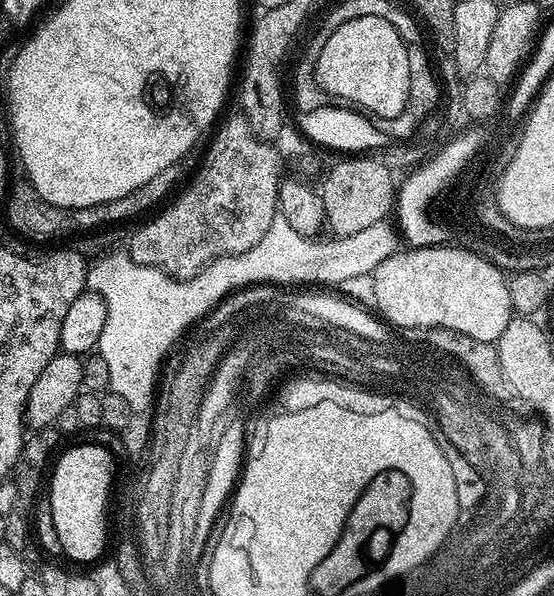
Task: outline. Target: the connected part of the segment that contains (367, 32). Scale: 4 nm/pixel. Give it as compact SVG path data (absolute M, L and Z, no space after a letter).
M360 16L351 22L343 22L343 26L323 42L316 77L321 89L330 97L356 106L373 118L395 118L407 104L407 41L391 22L378 16Z

